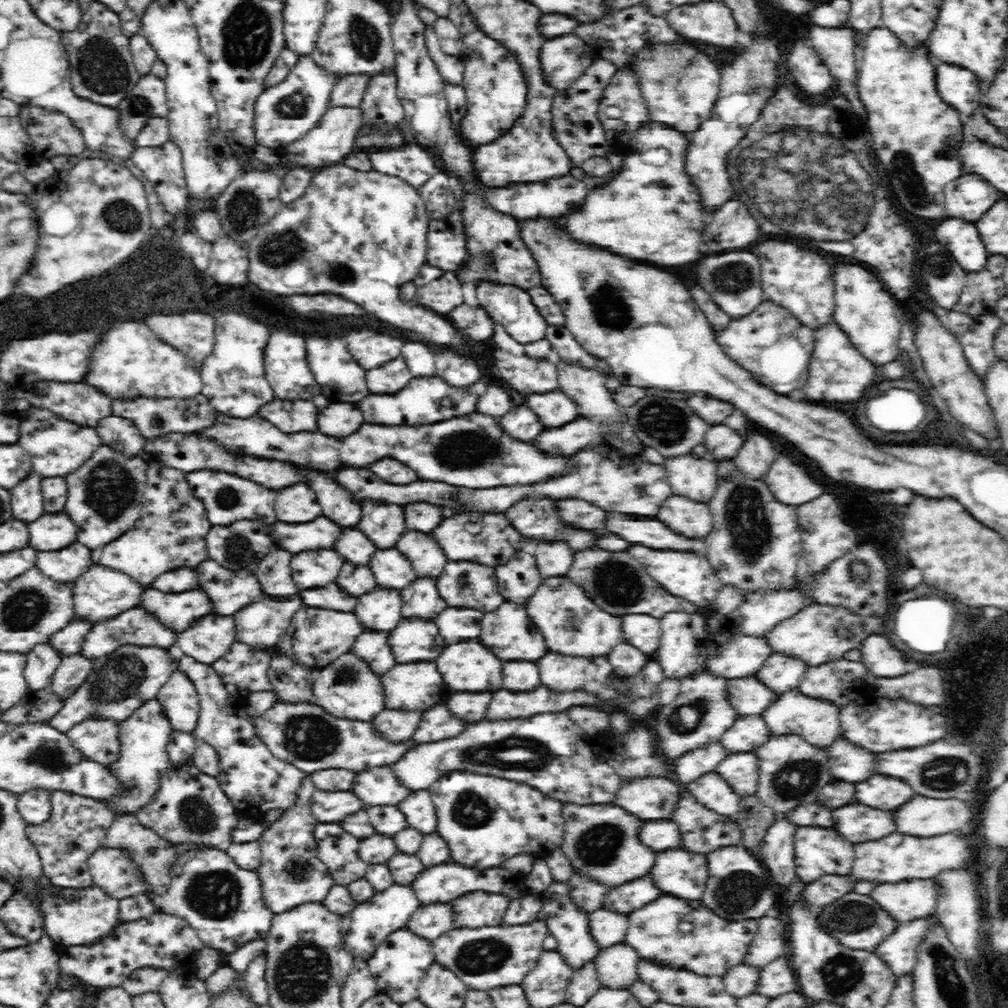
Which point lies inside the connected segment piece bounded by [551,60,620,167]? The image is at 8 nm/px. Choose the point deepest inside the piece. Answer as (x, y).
(576, 126)

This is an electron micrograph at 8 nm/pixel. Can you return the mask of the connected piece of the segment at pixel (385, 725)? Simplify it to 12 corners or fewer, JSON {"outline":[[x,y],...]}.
{"outline":[[386,709],[372,722],[396,743],[413,739],[426,711]]}

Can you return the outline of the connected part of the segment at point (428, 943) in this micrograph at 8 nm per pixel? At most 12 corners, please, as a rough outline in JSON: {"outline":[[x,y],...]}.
{"outline":[[404,926],[366,961],[379,993],[419,997],[433,941]]}

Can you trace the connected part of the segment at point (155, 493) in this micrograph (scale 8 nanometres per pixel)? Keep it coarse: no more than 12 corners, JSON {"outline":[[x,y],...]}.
{"outline":[[149,463],[141,517],[93,562],[150,585],[208,560],[180,470]]}

